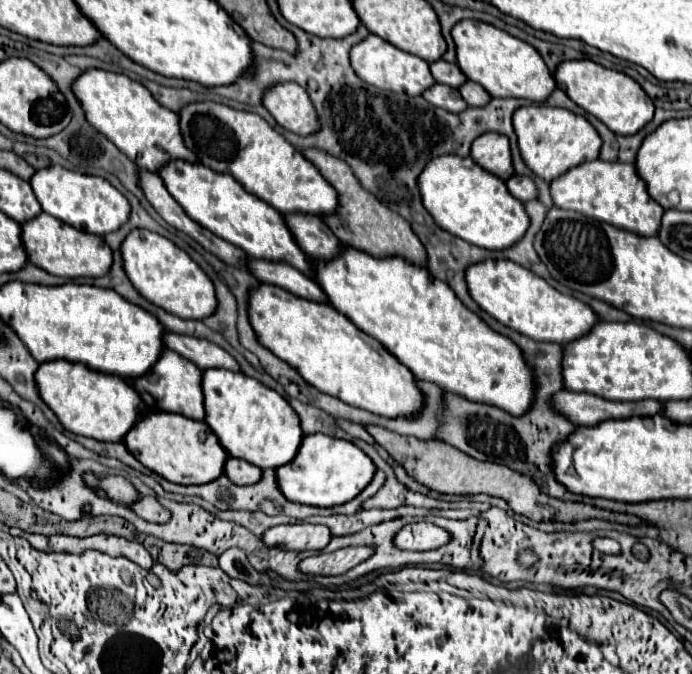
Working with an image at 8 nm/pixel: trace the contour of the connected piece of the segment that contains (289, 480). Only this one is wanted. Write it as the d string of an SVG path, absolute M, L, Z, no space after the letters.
M305 435L293 461L277 469L277 485L281 493L295 503L311 507L333 507L351 501L365 489L375 473L373 461L351 441L335 439L331 435Z

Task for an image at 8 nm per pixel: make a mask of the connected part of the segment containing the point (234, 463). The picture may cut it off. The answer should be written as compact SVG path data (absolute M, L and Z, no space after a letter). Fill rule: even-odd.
M229 457L225 463L225 475L235 483L235 485L253 485L261 479L261 469L243 461Z

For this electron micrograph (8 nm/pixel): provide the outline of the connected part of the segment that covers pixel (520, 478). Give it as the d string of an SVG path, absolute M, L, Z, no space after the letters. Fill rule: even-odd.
M365 425L365 429L369 431L369 435L381 445L385 447L385 451L393 457L395 463L399 463L409 477L413 477L415 481L423 483L425 487L437 491L437 493L453 493L455 495L475 495L475 493L485 493L491 497L501 497L509 503L509 507L517 513L517 515L525 515L533 521L565 521L565 523L573 523L573 521L581 521L581 519L607 519L607 521L617 521L617 523L627 523L627 525L639 525L641 521L637 517L631 515L623 515L623 513L609 513L603 509L595 509L591 505L583 505L583 503L567 503L567 501L559 501L553 497L547 497L539 491L539 487L535 485L535 481L527 475L519 475L515 471L511 471L505 465L497 465L497 463L481 463L481 461L473 461L473 457L467 457L465 453L461 453L459 449L453 449L447 443L429 439L429 441L421 441L417 437L405 437L405 435L397 435L389 429L381 429L375 425Z

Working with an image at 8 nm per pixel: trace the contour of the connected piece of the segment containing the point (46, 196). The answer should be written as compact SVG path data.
M51 165L35 171L29 183L45 213L85 233L105 235L105 233L117 231L129 219L129 211L131 211L129 201L103 177L83 175L77 171L63 169L61 165Z

